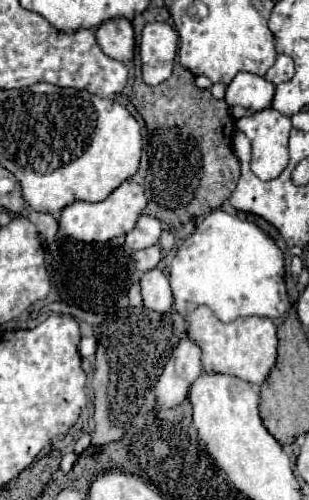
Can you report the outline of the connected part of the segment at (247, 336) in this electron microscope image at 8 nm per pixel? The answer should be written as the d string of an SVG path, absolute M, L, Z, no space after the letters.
M201 305L187 317L187 335L191 337L191 341L195 341L195 345L201 347L201 353L203 353L201 365L205 373L225 373L225 375L239 377L251 385L261 385L277 361L277 343L279 343L277 327L267 317L241 317L231 323L221 323L209 307Z

